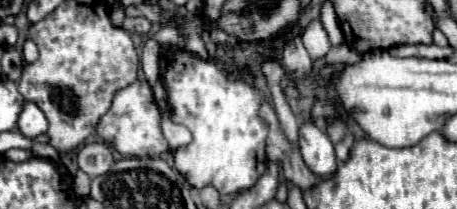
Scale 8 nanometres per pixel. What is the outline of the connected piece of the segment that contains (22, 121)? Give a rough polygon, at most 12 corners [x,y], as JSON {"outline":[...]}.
{"outline":[[25,103],[17,131],[29,139],[47,131],[47,119],[35,103]]}

